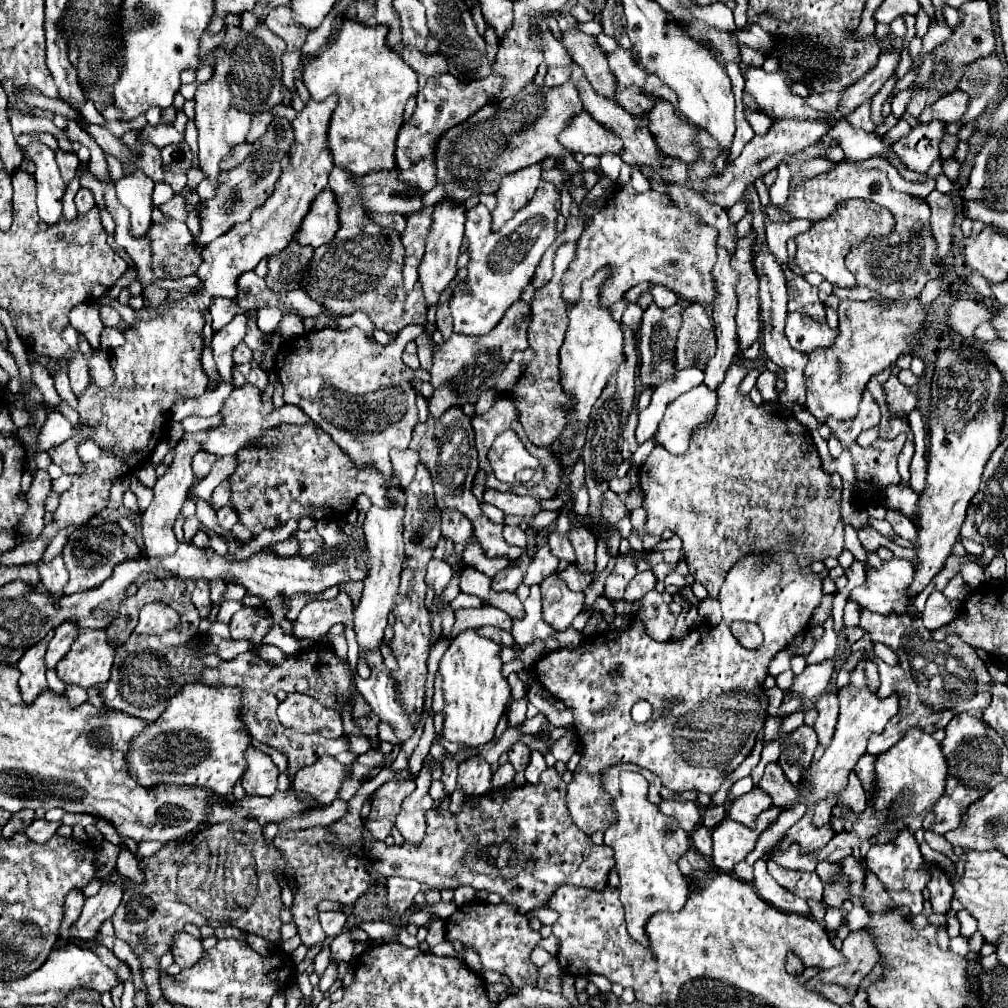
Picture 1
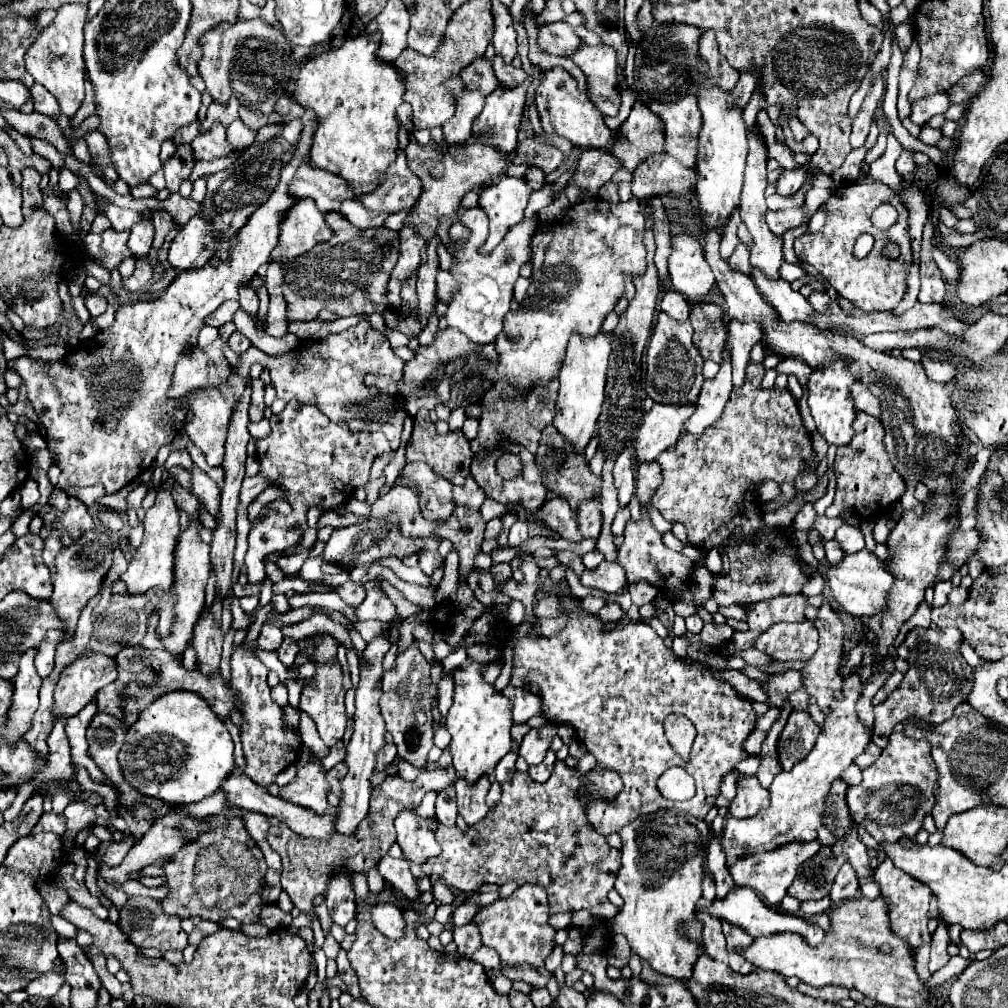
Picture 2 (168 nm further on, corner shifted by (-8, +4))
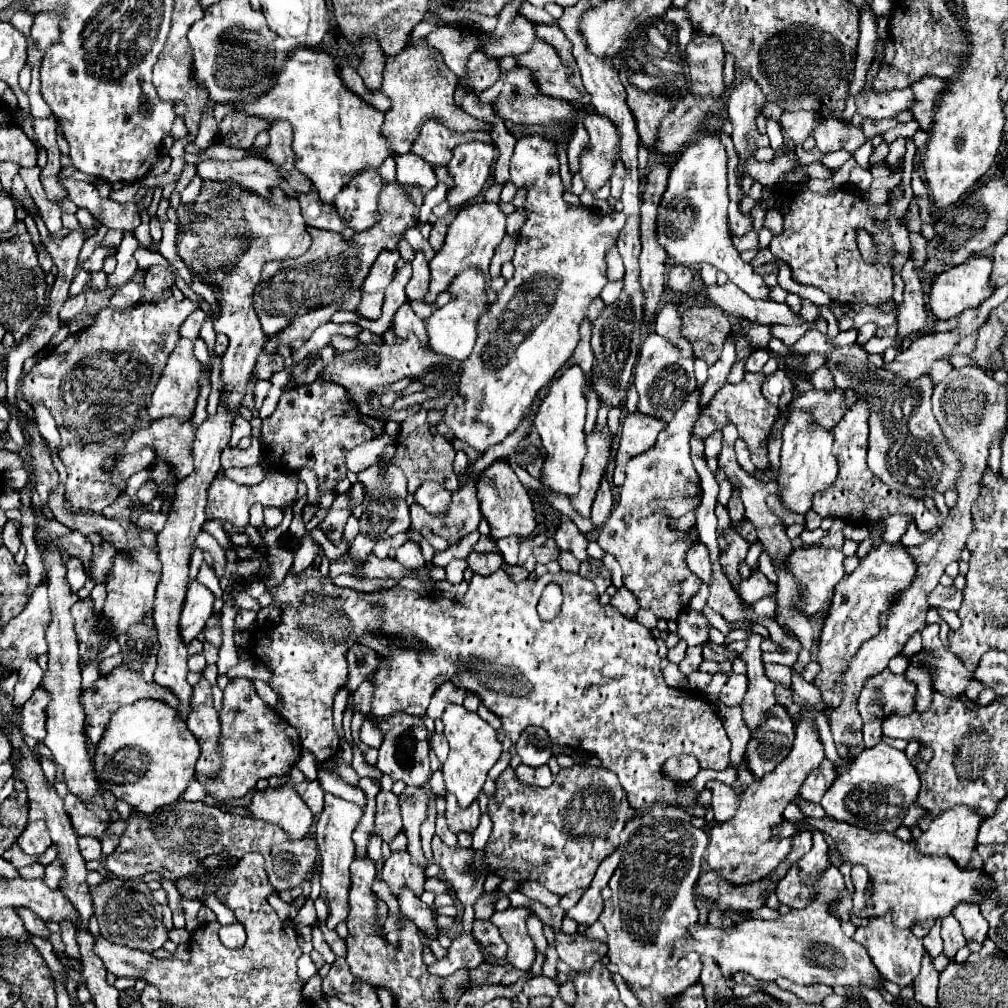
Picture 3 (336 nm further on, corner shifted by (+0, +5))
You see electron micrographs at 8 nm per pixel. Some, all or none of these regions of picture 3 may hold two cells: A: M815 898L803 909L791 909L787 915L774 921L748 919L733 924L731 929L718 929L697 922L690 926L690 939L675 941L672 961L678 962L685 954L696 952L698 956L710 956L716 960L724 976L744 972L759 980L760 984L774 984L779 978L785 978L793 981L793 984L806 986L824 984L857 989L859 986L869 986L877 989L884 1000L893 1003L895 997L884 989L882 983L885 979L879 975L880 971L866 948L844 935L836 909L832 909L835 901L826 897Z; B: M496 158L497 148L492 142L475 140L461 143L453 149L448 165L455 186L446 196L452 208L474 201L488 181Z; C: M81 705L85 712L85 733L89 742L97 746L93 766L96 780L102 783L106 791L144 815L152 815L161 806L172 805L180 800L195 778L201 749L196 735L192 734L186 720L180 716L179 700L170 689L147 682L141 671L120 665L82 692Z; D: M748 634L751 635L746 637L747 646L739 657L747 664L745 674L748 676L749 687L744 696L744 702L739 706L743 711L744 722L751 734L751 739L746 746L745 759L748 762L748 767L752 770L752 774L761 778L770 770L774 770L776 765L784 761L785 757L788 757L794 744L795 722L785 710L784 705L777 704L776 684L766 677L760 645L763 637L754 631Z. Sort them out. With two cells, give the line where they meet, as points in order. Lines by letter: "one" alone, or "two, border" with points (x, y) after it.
A: one
B: one
C: two, border (177, 708), (155, 698), (141, 698), (121, 706), (111, 715), (97, 746)
D: two, border (776, 704), (768, 710), (764, 723), (751, 734)

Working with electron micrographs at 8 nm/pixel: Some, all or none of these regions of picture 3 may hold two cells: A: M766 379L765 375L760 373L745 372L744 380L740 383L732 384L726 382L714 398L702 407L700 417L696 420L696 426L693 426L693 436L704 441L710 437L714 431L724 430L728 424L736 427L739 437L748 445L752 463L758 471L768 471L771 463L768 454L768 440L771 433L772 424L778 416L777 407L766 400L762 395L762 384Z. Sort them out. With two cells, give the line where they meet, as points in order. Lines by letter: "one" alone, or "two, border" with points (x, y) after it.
A: one

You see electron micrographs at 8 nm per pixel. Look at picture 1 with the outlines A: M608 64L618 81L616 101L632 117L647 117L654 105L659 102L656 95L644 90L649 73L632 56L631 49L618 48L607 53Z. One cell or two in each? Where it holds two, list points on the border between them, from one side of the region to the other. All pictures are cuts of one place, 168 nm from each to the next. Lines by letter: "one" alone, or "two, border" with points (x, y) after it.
A: one

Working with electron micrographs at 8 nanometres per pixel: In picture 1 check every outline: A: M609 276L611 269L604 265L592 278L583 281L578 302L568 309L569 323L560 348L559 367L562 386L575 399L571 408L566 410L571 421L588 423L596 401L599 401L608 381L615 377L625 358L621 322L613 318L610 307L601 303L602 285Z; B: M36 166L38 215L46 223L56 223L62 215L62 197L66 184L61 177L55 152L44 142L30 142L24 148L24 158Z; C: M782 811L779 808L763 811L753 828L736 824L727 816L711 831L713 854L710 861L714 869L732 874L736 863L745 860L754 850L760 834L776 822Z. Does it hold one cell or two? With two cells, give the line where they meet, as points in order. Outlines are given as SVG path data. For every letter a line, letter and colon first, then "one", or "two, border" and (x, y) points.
A: one
B: one
C: one

